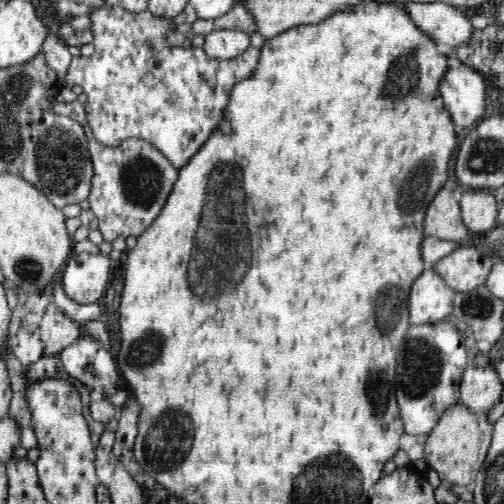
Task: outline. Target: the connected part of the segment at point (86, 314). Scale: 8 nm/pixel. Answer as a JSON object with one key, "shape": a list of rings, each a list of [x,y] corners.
{"shape":[[[62,272],[58,274],[56,280],[51,284],[47,292],[53,297],[56,307],[60,308],[68,318],[84,323],[96,319],[102,319],[102,304],[78,304],[67,296],[62,286]]]}

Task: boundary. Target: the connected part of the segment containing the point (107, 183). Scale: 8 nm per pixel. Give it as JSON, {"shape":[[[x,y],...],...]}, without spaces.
{"shape":[[[79,101],[56,103],[53,111],[84,126],[93,164],[91,189],[87,199],[92,212],[99,219],[99,230],[104,235],[104,240],[112,242],[118,236],[128,238],[142,235],[159,216],[160,210],[164,209],[178,178],[179,167],[175,167],[166,155],[144,139],[127,138],[113,147],[96,141],[92,127],[88,124],[85,105]]]}

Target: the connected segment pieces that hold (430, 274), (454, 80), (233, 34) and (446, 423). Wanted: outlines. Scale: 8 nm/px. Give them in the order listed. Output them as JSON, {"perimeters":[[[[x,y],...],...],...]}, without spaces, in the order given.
{"perimeters":[[[[424,268],[409,290],[409,322],[432,324],[453,312],[455,290],[433,269]]],[[[453,63],[440,79],[441,100],[448,110],[458,138],[480,120],[486,106],[485,79],[478,71],[464,64]]],[[[218,29],[205,36],[202,49],[208,57],[233,59],[250,47],[250,35],[240,29]]],[[[462,402],[453,404],[441,412],[440,420],[428,435],[423,459],[428,467],[436,470],[439,476],[452,486],[469,485],[483,468],[493,444],[494,434],[495,424],[488,422],[488,412],[474,412]]]]}

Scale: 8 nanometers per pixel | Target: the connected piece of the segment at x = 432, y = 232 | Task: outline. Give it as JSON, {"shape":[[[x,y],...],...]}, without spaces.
{"shape":[[[441,188],[428,205],[423,220],[424,236],[460,242],[468,229],[461,220],[461,208],[450,188]]]}

